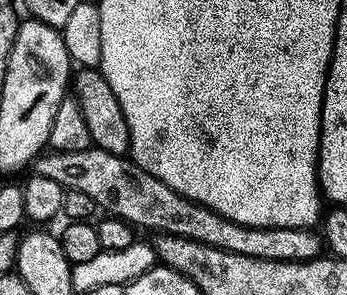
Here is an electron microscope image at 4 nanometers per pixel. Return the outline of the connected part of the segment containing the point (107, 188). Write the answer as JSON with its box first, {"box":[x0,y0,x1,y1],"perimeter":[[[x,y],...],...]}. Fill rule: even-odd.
{"box":[32,146,324,264],"perimeter":[[[91,146],[83,152],[47,151],[32,164],[33,175],[40,178],[52,178],[60,182],[67,192],[79,191],[88,194],[102,212],[119,221],[127,220],[138,228],[148,228],[153,234],[179,236],[192,242],[224,250],[228,254],[240,254],[257,260],[271,260],[285,264],[307,264],[309,260],[319,259],[324,252],[324,240],[321,235],[309,232],[306,228],[291,226],[288,228],[246,228],[232,222],[211,208],[184,198],[172,186],[160,182],[148,174],[126,156],[108,154],[104,150]]]}

